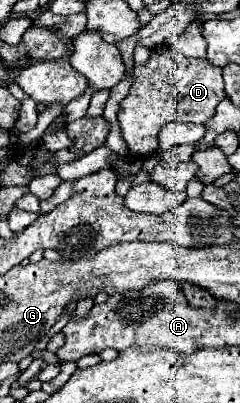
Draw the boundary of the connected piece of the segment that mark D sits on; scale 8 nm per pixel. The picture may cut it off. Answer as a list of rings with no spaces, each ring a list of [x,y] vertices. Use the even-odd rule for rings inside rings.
[[[172,46],[154,48],[148,62],[136,66],[134,74],[136,80],[130,86],[128,96],[120,102],[118,112],[122,138],[128,146],[128,156],[132,158],[142,160],[158,148],[158,132],[164,124],[174,120],[204,124],[224,100],[222,68],[208,64],[208,60],[186,58]]]

